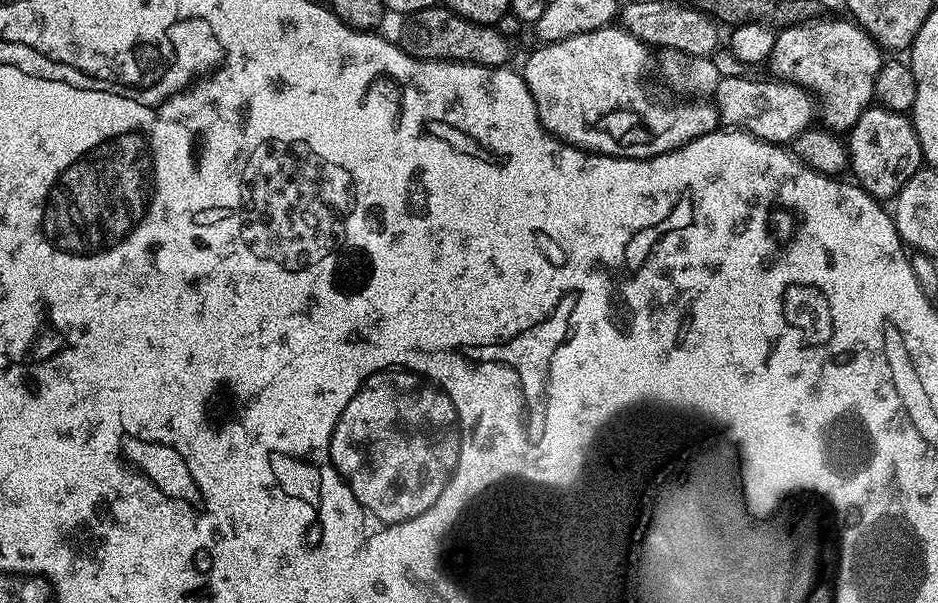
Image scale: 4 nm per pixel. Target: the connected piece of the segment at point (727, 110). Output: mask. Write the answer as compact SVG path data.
M751 75L721 76L714 91L714 103L720 111L721 125L748 132L768 144L791 145L806 129L813 127L818 116L818 104L813 93L789 80L767 78L751 80Z

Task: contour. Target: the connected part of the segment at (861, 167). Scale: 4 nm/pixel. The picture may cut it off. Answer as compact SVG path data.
M869 106L858 122L847 133L848 162L855 183L865 192L884 202L910 182L910 178L922 167L920 143L911 119L905 113L892 112L888 108Z

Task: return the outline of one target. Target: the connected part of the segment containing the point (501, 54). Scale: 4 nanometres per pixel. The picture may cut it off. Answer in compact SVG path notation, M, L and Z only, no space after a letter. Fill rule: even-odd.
M447 6L418 10L405 20L402 47L419 60L457 60L460 64L502 68L512 56L513 41L496 26L470 22Z

